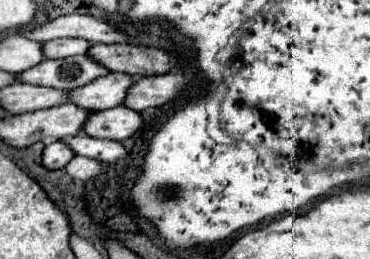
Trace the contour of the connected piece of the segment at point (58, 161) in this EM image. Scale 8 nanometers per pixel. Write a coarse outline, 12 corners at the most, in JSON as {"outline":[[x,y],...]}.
{"outline":[[61,140],[45,146],[43,164],[51,170],[65,168],[75,156]]}

